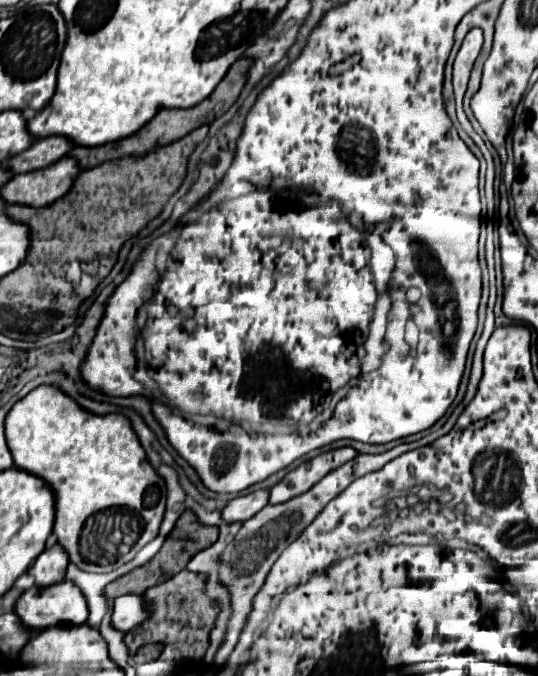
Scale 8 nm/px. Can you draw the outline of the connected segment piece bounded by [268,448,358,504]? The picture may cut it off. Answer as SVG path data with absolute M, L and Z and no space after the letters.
M338 448L338 450L330 450L330 452L320 454L320 456L312 458L310 462L300 464L298 468L288 472L276 486L270 488L268 504L282 504L282 502L286 502L286 500L290 500L290 498L294 498L298 494L308 492L328 472L332 472L334 468L338 468L344 462L352 460L354 456L358 456L356 450Z

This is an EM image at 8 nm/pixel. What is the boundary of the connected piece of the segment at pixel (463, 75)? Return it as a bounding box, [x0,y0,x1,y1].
[454,28,494,200]

